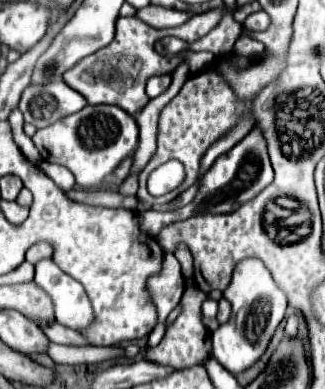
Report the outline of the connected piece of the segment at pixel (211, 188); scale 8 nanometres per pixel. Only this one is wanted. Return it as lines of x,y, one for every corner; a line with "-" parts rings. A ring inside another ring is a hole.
256,126
244,140
240,140
230,152
220,156
218,162
214,162
214,166
202,178
202,188
192,204
164,214
164,216
168,216
166,224
176,222
176,220
186,220
200,212
212,212
212,214
232,212
240,204
244,204
244,202
252,200
256,194
260,194
268,184
272,184
272,180
274,180
274,170
272,170
272,164
268,158
266,140
262,136
262,130

